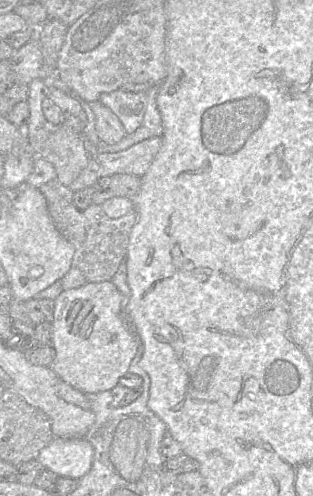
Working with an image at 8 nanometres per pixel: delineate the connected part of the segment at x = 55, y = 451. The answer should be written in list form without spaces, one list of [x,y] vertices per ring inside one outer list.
[[[53,438],[36,460],[58,477],[81,479],[91,469],[93,446],[85,438]]]

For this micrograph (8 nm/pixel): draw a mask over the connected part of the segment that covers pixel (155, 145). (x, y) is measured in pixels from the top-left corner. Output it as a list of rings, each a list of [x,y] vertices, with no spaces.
[[[161,136],[152,137],[134,144],[120,152],[96,153],[100,178],[116,174],[143,177],[162,145]]]

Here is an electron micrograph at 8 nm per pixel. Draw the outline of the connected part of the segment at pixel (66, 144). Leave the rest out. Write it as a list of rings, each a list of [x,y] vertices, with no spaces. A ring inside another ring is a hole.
[[[36,78],[28,85],[27,103],[30,117],[25,129],[25,135],[33,155],[49,161],[56,169],[56,180],[69,187],[88,165],[91,156],[86,148],[86,140],[84,140],[81,133],[75,133],[63,124],[53,124],[45,118],[42,111],[42,102],[48,96],[50,81],[49,79]]]

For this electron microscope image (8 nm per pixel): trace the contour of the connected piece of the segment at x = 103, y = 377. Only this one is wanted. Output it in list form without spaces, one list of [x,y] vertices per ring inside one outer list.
[[[112,281],[90,283],[82,287],[65,290],[54,300],[54,320],[52,323],[52,337],[50,345],[55,351],[55,358],[50,368],[55,372],[60,380],[69,384],[73,388],[83,393],[98,393],[106,390],[113,389],[119,382],[119,379],[126,374],[129,365],[137,352],[137,338],[127,328],[127,322],[124,318],[123,310],[123,297],[122,294],[117,290]]]

